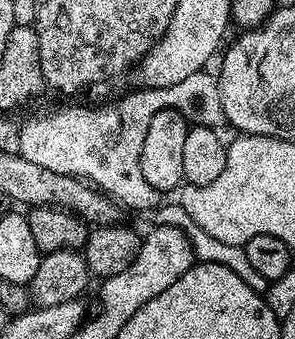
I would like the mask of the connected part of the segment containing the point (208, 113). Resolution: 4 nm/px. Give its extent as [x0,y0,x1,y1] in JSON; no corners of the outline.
[20,71,226,211]

